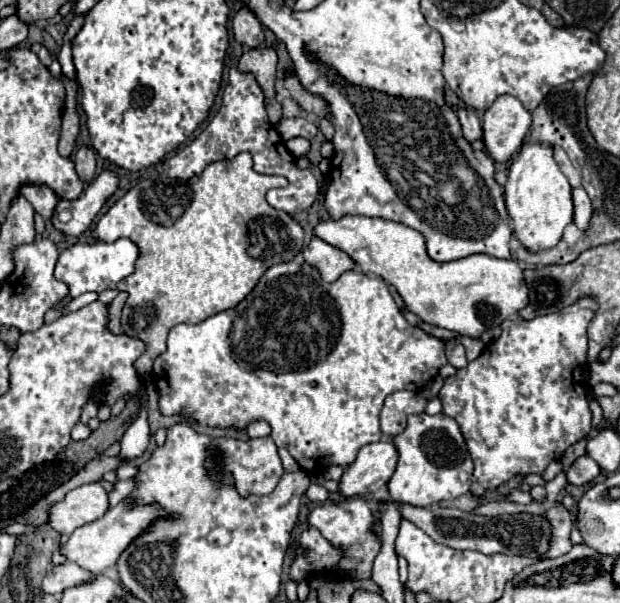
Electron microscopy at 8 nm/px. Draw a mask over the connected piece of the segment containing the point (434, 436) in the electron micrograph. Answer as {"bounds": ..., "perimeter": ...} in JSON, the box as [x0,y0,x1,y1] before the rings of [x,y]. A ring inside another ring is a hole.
{"bounds":[389,414,473,506],"perimeter":[[[415,414],[409,416],[409,424],[403,434],[393,438],[399,450],[397,470],[389,480],[389,492],[393,502],[411,504],[411,506],[431,506],[441,500],[453,500],[465,492],[469,492],[469,484],[459,480],[461,470],[473,470],[471,456],[465,446],[465,438],[461,434],[459,424],[445,414]]]}

